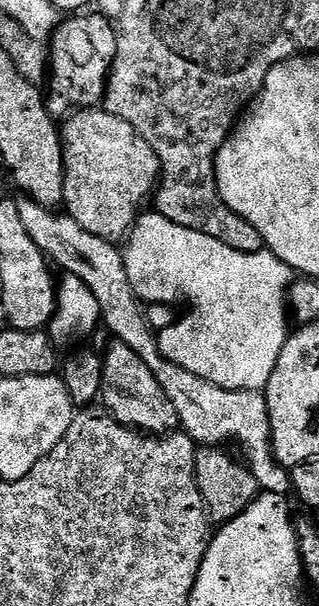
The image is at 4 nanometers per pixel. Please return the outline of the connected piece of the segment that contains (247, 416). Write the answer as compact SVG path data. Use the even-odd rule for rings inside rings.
M23 198L18 203L21 221L46 259L56 269L64 268L64 273L81 278L81 282L93 290L97 306L101 306L102 327L107 327L115 340L125 342L125 346L129 346L129 350L133 350L141 357L141 362L153 370L153 378L161 382L165 398L169 398L169 402L173 402L173 410L177 410L179 428L185 435L199 446L227 446L230 440L240 440L247 451L246 459L260 489L278 496L287 496L291 492L291 473L276 462L271 450L271 423L266 395L262 391L225 390L169 362L169 358L159 352L156 329L151 329L143 313L144 305L129 282L123 252L115 249L118 247L112 241L97 238L97 234L89 234L89 230L81 230L81 226L77 226L71 216L46 208L35 200Z

